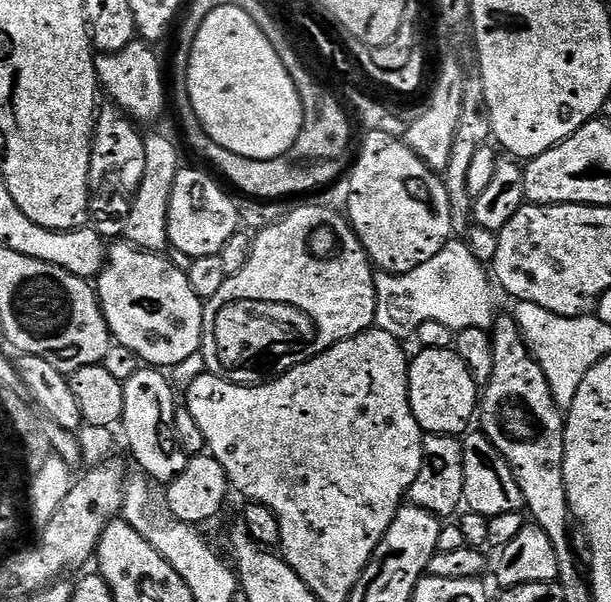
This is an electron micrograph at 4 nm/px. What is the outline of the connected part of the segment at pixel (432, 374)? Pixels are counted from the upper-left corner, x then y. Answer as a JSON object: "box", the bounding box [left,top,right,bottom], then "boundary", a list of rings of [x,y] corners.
{"box":[407,348,481,438],"boundary":[[[420,348],[419,354],[410,358],[407,366],[409,403],[417,423],[424,434],[439,434],[458,438],[472,428],[477,417],[477,406],[481,396],[469,367],[456,355],[454,348]]]}

